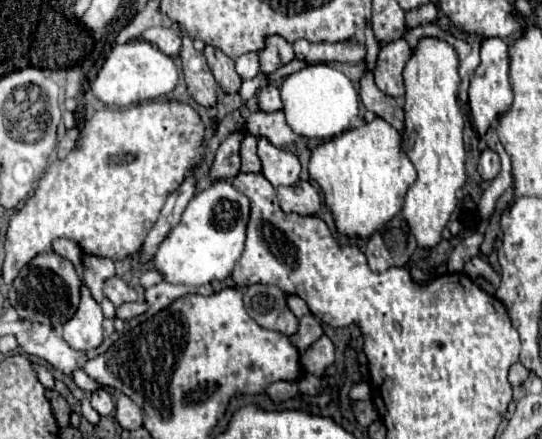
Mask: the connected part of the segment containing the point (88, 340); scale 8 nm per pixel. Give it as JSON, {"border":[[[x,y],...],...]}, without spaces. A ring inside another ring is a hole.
{"border":[[[81,287],[81,303],[71,321],[63,327],[63,337],[77,351],[93,351],[103,343],[103,311],[99,303],[89,295],[89,289]]]}

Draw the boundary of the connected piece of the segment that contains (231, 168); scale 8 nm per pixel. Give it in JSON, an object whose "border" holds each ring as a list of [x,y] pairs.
{"border":[[[235,131],[231,135],[225,137],[225,141],[219,145],[213,167],[211,167],[211,175],[217,179],[225,179],[225,177],[233,177],[239,173],[241,167],[241,141],[243,141],[243,133]]]}

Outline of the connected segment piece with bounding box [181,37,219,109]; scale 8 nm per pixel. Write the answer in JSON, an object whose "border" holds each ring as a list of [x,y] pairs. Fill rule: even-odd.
{"border":[[[183,37],[181,47],[181,63],[185,73],[185,83],[191,93],[191,97],[203,105],[203,107],[215,107],[217,105],[217,81],[205,61],[205,55],[197,51],[189,37]]]}

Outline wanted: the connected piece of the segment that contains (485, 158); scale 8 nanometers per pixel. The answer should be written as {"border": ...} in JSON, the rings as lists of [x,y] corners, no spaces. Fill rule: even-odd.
{"border":[[[485,149],[481,153],[481,161],[479,161],[479,175],[485,179],[485,181],[493,181],[493,177],[497,177],[497,173],[501,171],[501,165],[499,165],[499,155],[491,149]]]}

